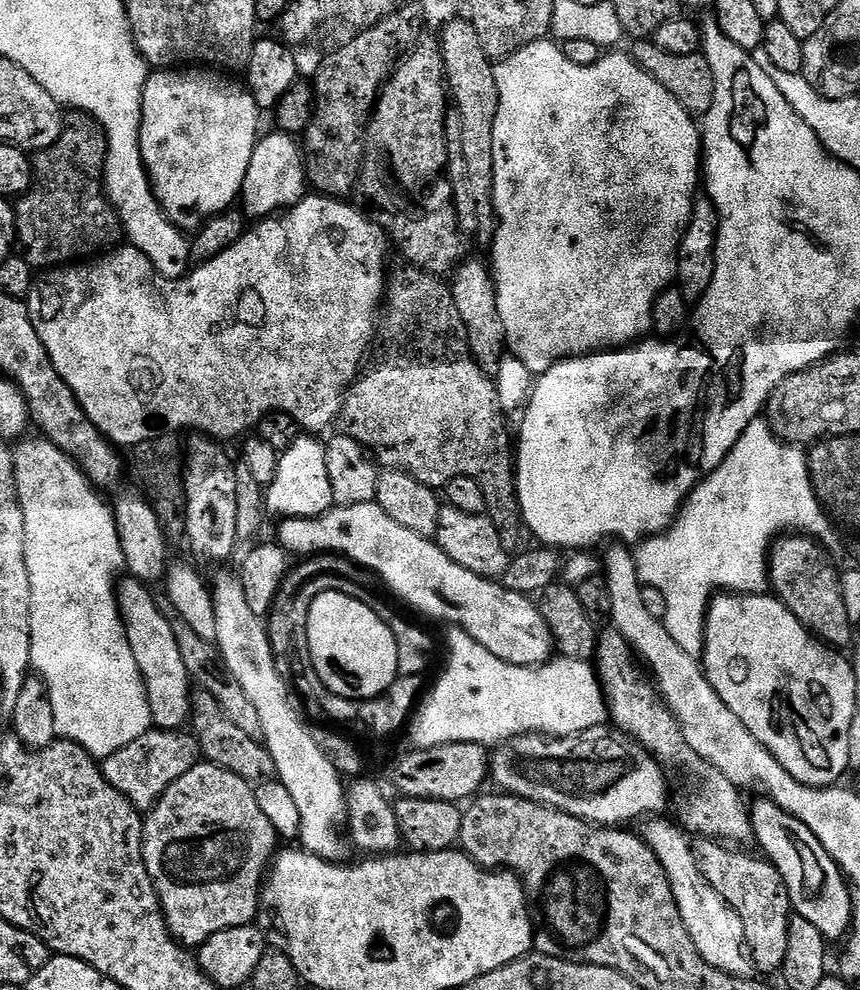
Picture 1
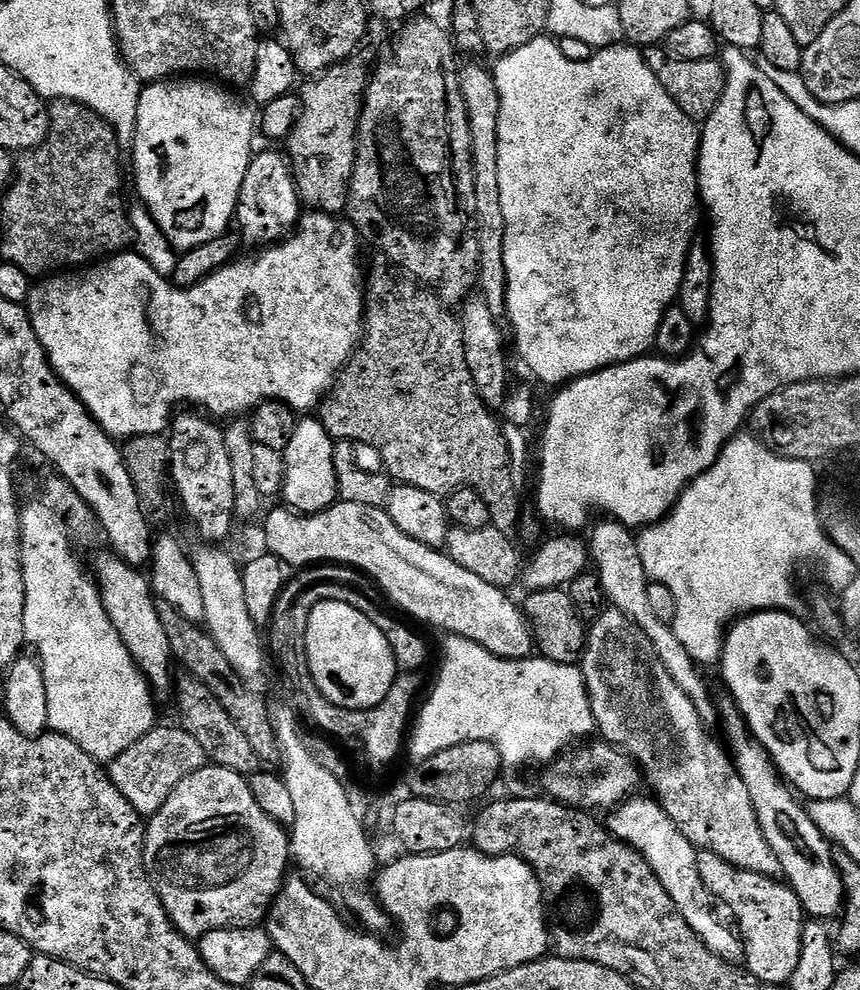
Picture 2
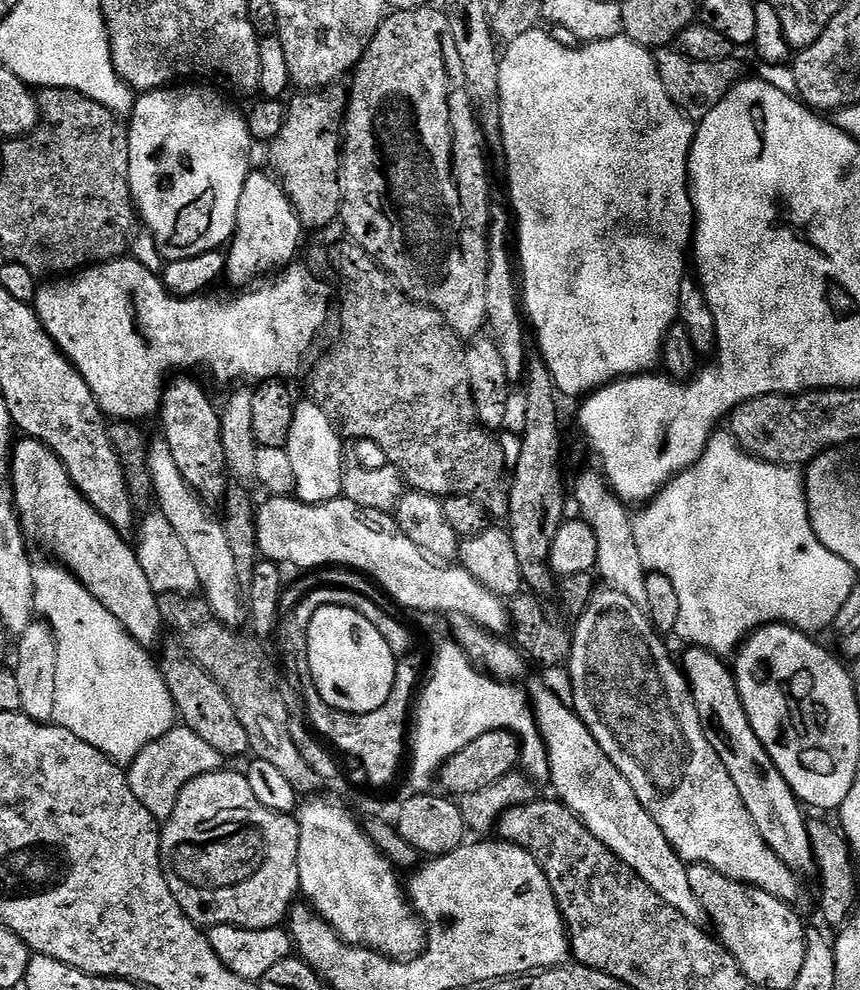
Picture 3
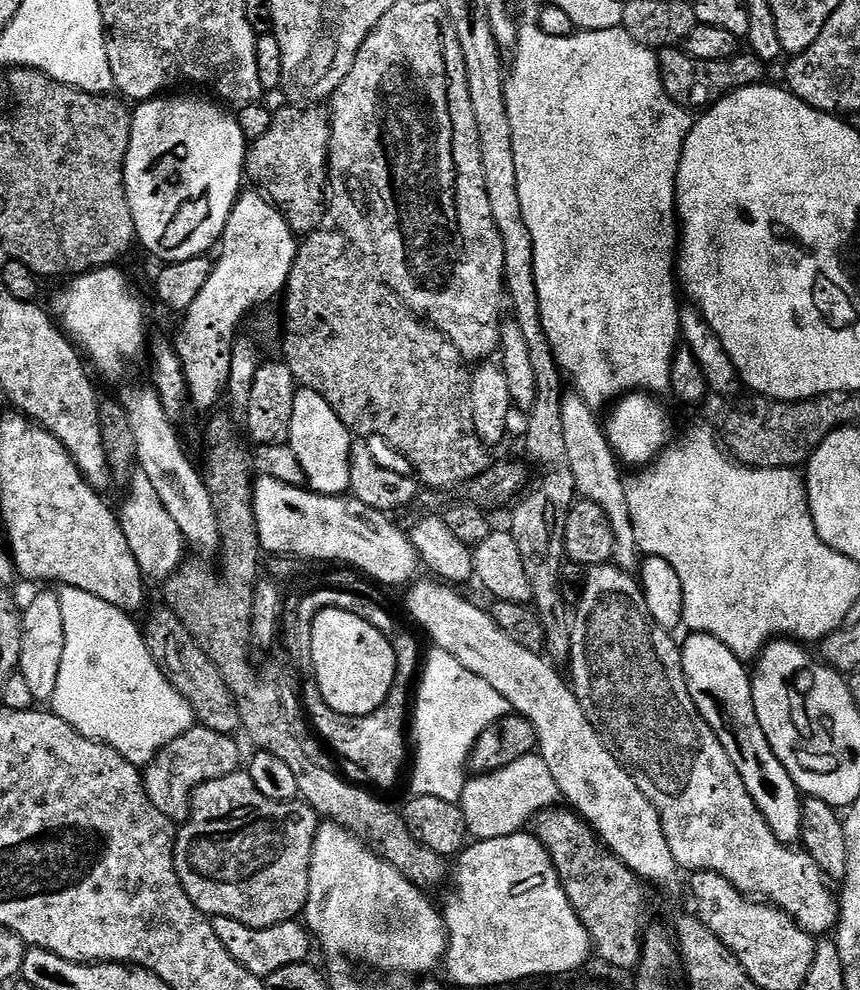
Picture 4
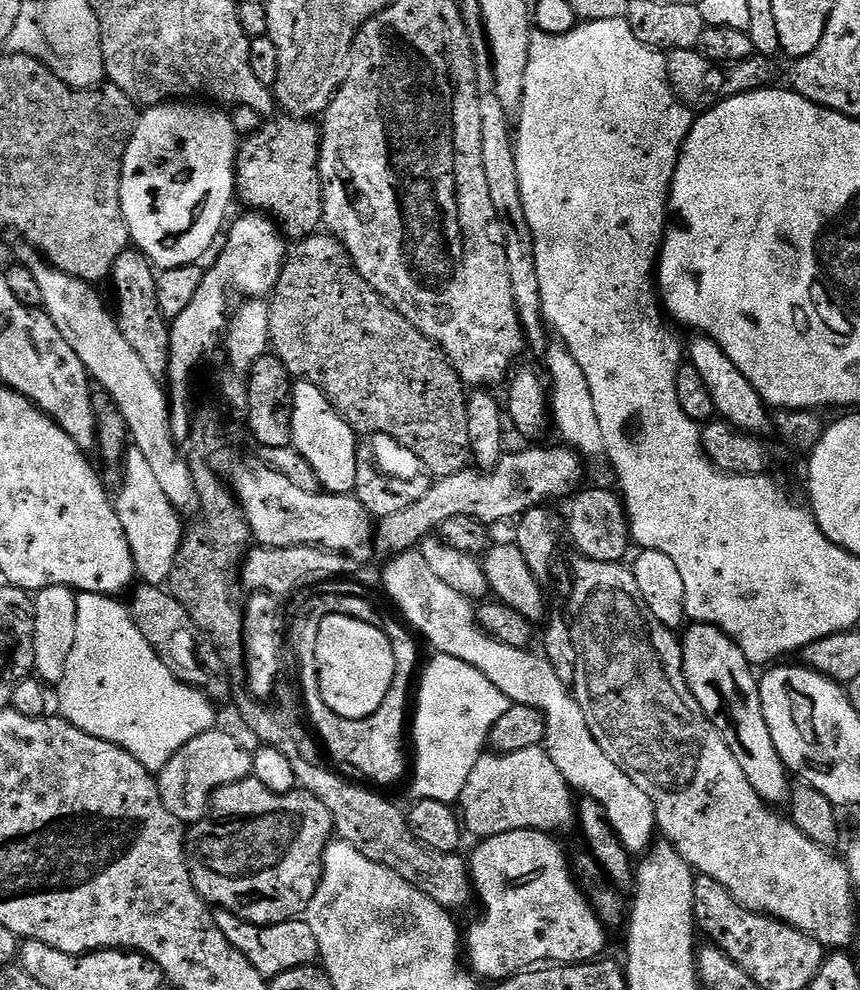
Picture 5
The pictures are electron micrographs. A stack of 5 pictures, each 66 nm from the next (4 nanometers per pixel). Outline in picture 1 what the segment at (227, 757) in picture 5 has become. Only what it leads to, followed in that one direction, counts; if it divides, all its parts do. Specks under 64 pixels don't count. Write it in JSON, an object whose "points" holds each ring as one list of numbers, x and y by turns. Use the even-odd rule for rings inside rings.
{"points":[[149,730,142,734,142,738,134,738,130,746,122,746,122,750,103,757,102,771,106,782,121,792,136,809,150,810,171,784,178,782,182,774,189,772,201,760,200,744,187,731]]}

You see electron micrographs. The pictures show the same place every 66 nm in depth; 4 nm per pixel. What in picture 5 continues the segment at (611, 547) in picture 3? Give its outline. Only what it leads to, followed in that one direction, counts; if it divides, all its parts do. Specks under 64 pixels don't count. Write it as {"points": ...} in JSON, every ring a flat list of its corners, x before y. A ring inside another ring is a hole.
{"points":[[552,342,548,345,546,353,548,359,548,374,552,378,550,380,550,412,554,419,554,426,560,430,560,436,567,447,580,453,581,457,605,455,604,439,602,438,602,426,598,422,598,413,594,411,594,398,590,394,590,382,586,380,586,374,582,372,582,366,578,364,574,358,574,354,570,354,568,347,559,342]]}

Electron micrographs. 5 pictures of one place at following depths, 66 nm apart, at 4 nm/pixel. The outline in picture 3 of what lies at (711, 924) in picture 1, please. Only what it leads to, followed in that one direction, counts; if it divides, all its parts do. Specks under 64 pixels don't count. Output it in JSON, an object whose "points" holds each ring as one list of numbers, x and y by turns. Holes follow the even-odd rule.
{"points":[[544,682,534,685,532,692,530,691,530,707,535,712,536,723,540,727,548,751,550,784,556,787,555,795,591,830,594,838,598,838,598,842,605,844,619,860,633,868,646,882,646,886,650,886,650,890,654,890,654,894,662,898,662,902,670,902,674,910,678,910,695,924,703,925,706,920,704,904,694,894,694,890,690,890,688,865,670,846,666,834,658,830,658,822,654,822,654,818,645,810,642,802,638,802,630,782,626,782,626,778,622,778,614,762,610,762,610,758,604,756,604,751,600,749,598,742,594,742,594,734,590,734,590,730,575,711,564,703,561,696]]}

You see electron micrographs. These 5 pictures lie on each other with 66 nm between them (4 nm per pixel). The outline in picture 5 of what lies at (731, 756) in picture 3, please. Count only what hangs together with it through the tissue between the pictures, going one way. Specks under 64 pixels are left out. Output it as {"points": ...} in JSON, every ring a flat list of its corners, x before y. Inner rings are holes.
{"points":[[689,623,682,632,682,647,684,650,684,677,694,694,698,698,698,706,714,722,714,726,726,738,726,746,738,758,738,766,746,770,746,778,750,778,750,786,769,806,780,806,790,796,790,773,785,768,778,750,774,746,774,738,770,738,770,726,766,726,766,718,762,714,762,698,760,697,760,682,754,666,744,657,742,650,738,650,736,643,722,630,709,624]]}

